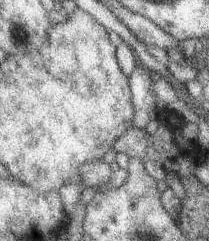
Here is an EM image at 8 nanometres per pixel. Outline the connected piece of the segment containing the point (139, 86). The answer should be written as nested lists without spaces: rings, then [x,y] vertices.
[[[142,64],[130,76],[132,101],[136,110],[133,117],[134,128],[144,129],[153,119],[151,118],[151,111],[157,111],[159,108],[157,96],[151,90],[151,84],[154,84],[156,78],[153,72]]]

